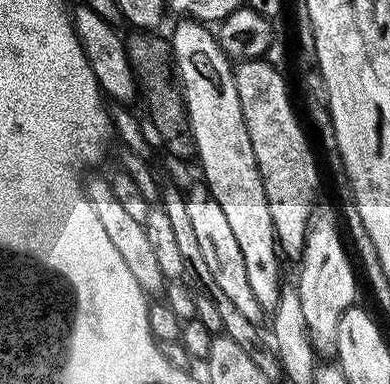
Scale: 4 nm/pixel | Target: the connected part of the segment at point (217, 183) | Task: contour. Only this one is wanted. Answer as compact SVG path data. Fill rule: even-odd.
M182 17L177 20L174 35L169 36L172 52L172 67L180 84L182 101L186 105L186 116L190 122L190 133L194 139L196 162L202 166L205 186L209 187L212 197L220 201L220 209L228 216L228 225L240 244L240 253L244 253L244 273L248 273L248 289L252 289L256 301L260 301L263 312L273 312L284 286L282 271L278 268L280 250L274 238L272 213L268 213L268 201L264 193L264 185L260 177L260 169L256 165L256 153L252 149L252 141L248 137L248 129L244 125L244 117L240 109L240 93L236 93L234 67L218 43L217 34L207 24L197 19Z

